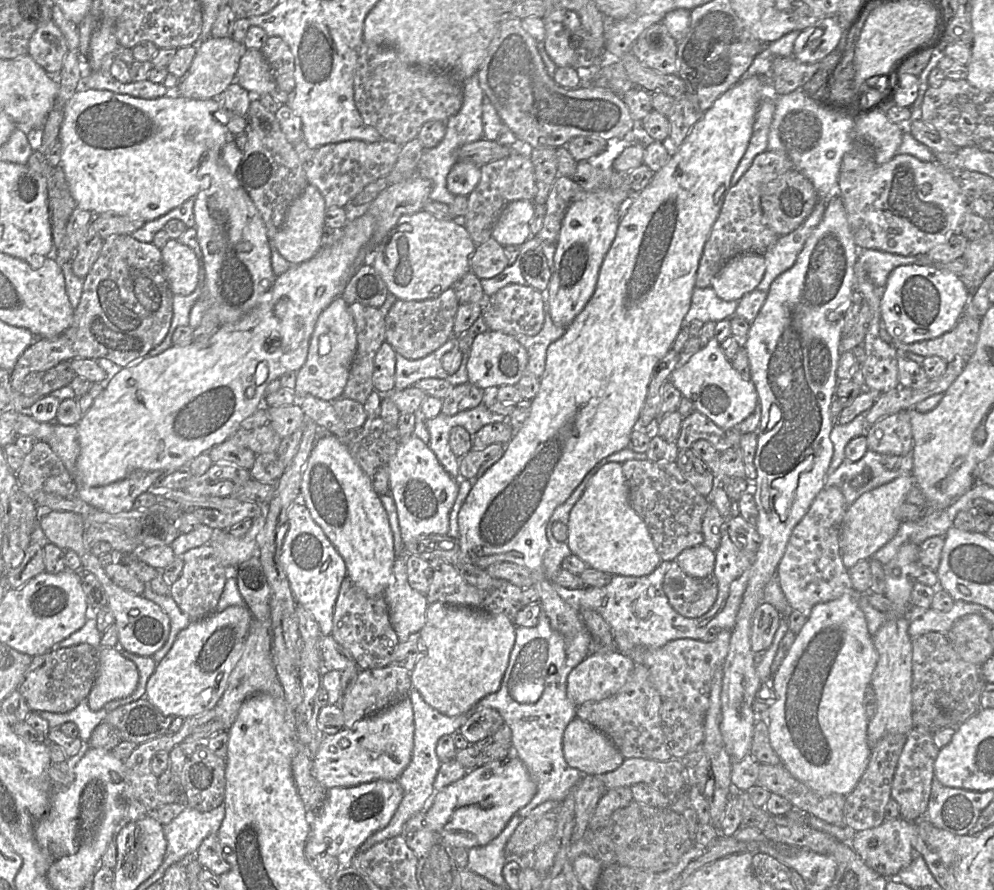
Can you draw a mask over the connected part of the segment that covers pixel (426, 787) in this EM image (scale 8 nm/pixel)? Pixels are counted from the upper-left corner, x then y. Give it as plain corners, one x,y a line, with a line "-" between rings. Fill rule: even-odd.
414,688
409,691
408,698
413,708
414,736
410,763
398,778
403,790
403,798
389,823
383,829
368,837
359,850
366,850
379,842
401,835
408,819
419,811
425,811
435,794
434,781
441,765
436,754
438,740
444,735
459,732
470,715
446,716
428,705

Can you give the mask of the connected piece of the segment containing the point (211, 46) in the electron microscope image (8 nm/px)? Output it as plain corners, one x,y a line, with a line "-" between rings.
209,37
207,40
198,43
196,55
189,70
184,77
179,79
179,83
177,85
178,95
168,95
167,90
166,96
181,96
188,99
213,99
220,96
227,89
227,87
236,80
236,72
238,70
239,61
245,51
246,48
244,44
233,40
231,37

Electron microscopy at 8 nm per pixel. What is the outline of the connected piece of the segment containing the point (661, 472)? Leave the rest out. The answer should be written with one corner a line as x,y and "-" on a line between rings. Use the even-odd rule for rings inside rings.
628,460
622,470
630,502
646,523
662,561
674,561
683,550
704,542
702,520
710,500
684,478
676,462

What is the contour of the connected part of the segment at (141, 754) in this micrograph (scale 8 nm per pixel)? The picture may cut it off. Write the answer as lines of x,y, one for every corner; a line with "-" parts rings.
164,734
138,744
130,756
123,761
125,782
123,797
126,801
137,800
150,811
156,810
164,804
182,800
181,793
178,791
168,794
161,793
158,789
158,777
150,768
151,758
157,752
170,752
176,746
173,738
173,735

